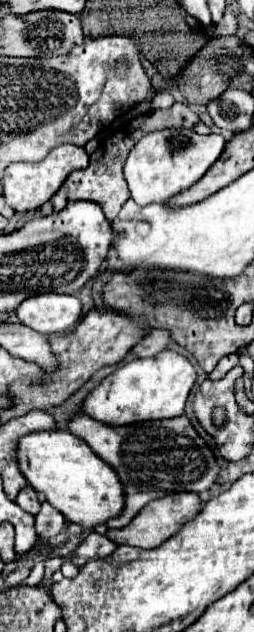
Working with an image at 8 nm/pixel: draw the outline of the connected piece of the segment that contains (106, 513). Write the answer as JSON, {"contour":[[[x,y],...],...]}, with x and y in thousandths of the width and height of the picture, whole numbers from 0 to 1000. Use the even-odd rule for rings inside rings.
{"contour":[[[252,679],[134,682],[71,698],[71,739],[110,767],[173,780],[181,793],[220,802],[276,828],[378,834],[472,815],[488,802],[480,767],[433,736],[417,736],[315,691]]]}

